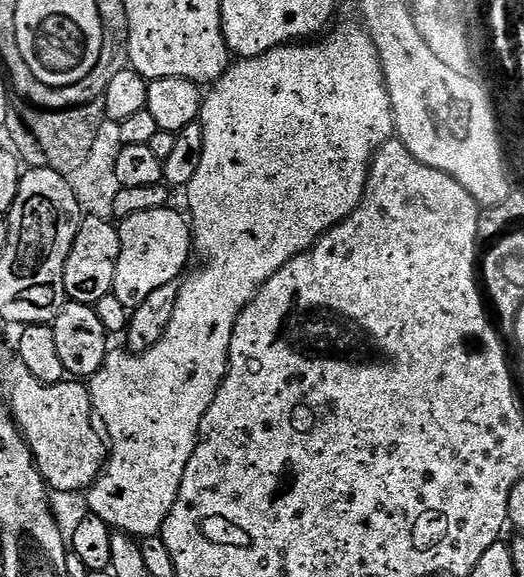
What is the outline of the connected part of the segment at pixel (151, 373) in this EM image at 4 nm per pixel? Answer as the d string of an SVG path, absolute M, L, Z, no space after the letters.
M358 24L355 25L343 25L340 29L332 28L322 39L315 39L310 43L278 45L276 49L265 51L260 57L244 57L236 60L234 63L228 64L227 70L219 76L218 81L208 88L211 90L206 90L203 108L199 111L197 122L203 128L201 163L197 163L197 171L185 187L188 209L186 212L189 214L193 253L197 261L199 257L199 266L188 275L187 282L183 286L181 284L178 286L173 315L159 342L153 347L149 347L144 353L124 356L124 361L114 361L114 359L104 361L96 373L89 378L91 407L105 434L105 441L109 448L105 453L103 470L99 472L99 478L91 484L91 488L86 490L85 498L88 510L94 516L100 517L106 525L111 526L112 530L127 534L128 537L134 539L154 537L162 530L165 519L179 494L185 467L195 450L195 438L199 436L201 419L207 408L211 406L215 390L226 372L227 347L236 317L255 297L256 290L284 262L296 257L304 249L310 249L328 229L338 225L359 205L372 157L386 141L392 140L395 120L387 85L383 81L383 68L379 63L375 45L372 44L366 32Z

